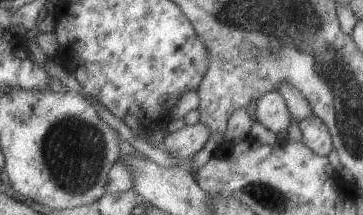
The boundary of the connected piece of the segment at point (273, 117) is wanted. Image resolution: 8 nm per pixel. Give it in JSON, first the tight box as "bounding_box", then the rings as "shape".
{"bounding_box":[254,90,293,134],"shape":[[[277,90],[263,93],[263,96],[257,99],[254,114],[255,121],[275,134],[287,130],[293,119]]]}

